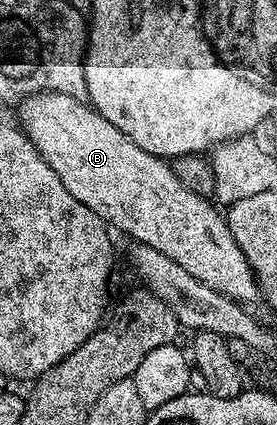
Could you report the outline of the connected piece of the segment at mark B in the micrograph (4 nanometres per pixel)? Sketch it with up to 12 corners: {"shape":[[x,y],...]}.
{"shape":[[32,94],[22,133],[107,227],[243,304],[223,211],[82,98]]}

